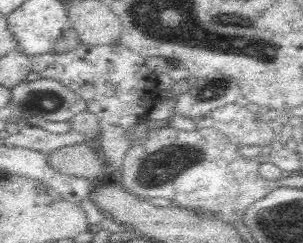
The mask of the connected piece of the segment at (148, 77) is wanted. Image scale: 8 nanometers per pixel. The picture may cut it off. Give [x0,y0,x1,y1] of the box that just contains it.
[30,42,159,181]

